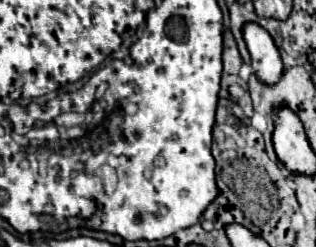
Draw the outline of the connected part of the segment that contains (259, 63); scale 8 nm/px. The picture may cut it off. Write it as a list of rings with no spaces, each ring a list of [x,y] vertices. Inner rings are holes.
[[[246,23],[244,41],[252,55],[252,69],[254,69],[256,77],[260,79],[260,83],[274,85],[282,77],[284,65],[282,65],[280,53],[276,49],[274,41],[270,39],[268,31],[264,31],[256,23]]]

